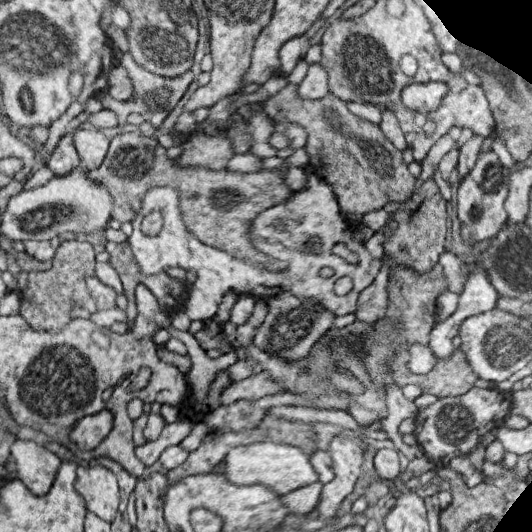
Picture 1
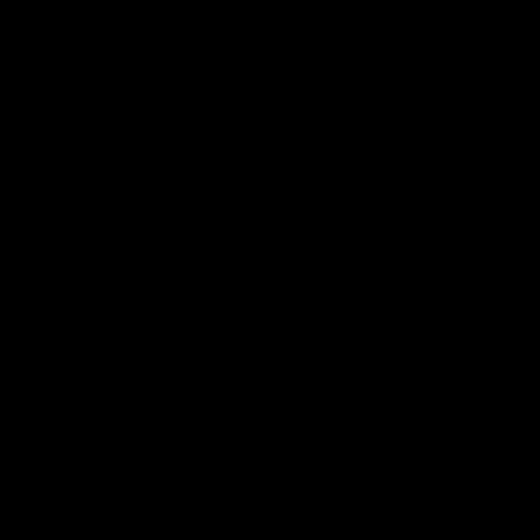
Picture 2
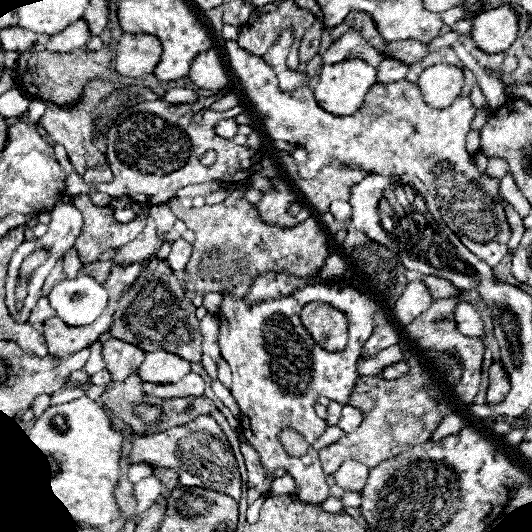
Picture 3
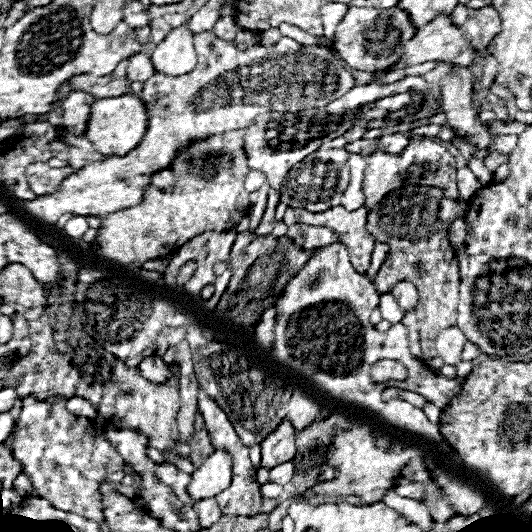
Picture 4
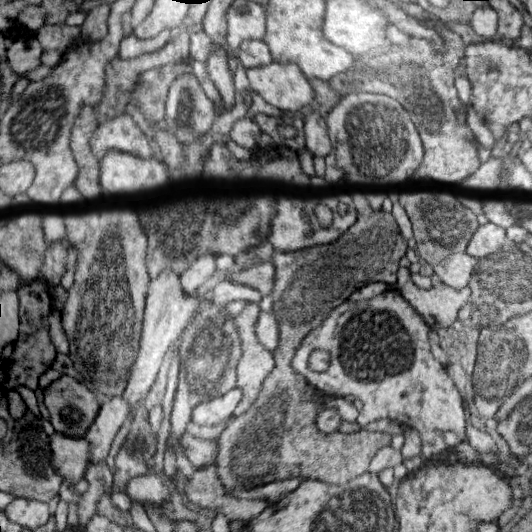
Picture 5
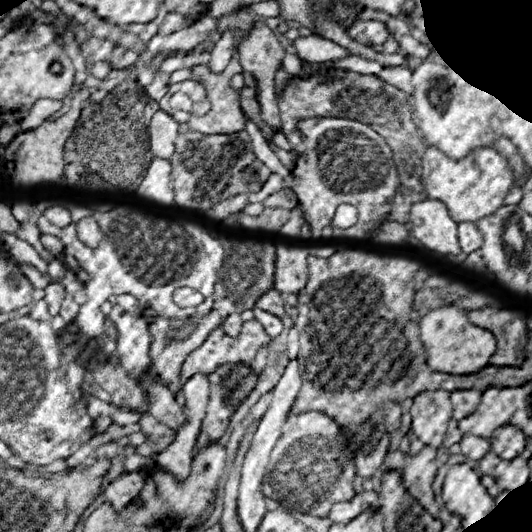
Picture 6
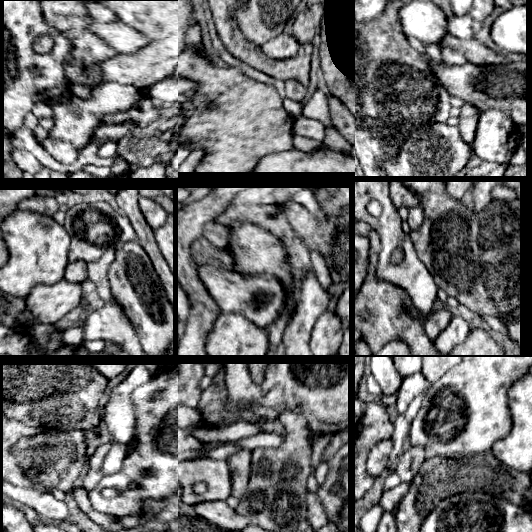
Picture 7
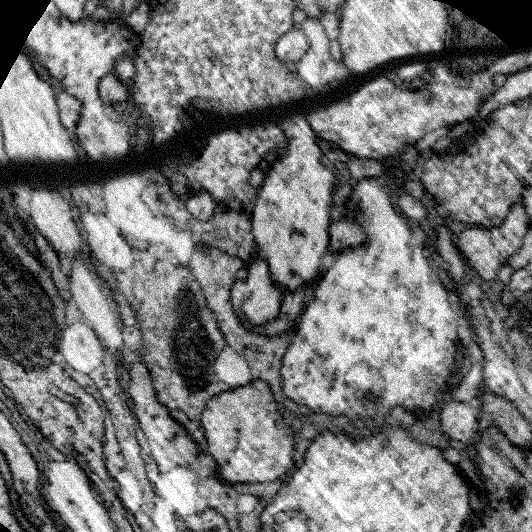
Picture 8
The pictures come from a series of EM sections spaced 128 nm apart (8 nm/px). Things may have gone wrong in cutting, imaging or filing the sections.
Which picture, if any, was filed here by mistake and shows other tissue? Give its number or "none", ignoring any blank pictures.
8

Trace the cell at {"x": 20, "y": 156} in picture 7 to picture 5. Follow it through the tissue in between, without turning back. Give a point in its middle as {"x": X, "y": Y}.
{"x": 384, "y": 458}

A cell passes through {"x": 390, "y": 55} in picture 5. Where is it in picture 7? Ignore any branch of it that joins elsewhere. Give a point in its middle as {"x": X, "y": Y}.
{"x": 437, "y": 478}

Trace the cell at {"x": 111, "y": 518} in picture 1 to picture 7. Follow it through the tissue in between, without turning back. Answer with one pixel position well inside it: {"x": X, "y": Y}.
{"x": 51, "y": 302}

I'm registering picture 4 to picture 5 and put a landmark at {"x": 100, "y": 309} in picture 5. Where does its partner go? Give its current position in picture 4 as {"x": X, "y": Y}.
{"x": 271, "y": 76}

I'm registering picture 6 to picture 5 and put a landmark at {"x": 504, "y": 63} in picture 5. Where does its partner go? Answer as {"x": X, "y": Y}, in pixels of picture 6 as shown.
{"x": 353, "y": 16}

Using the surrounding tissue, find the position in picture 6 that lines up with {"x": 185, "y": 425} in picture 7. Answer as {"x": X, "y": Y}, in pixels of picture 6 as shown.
{"x": 235, "y": 61}

